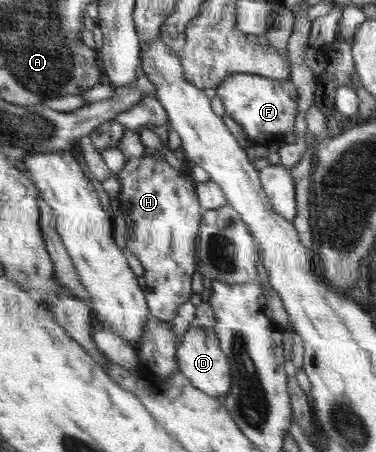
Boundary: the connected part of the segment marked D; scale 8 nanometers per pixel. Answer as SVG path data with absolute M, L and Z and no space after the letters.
M189 326L176 349L178 371L198 390L223 399L231 387L230 365L227 356L218 346L218 337L212 328Z

